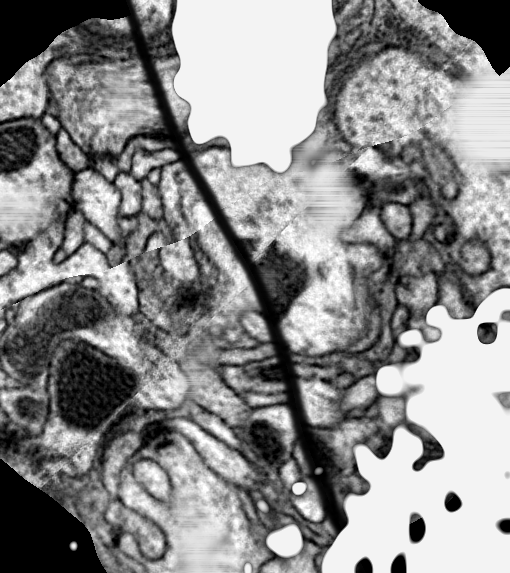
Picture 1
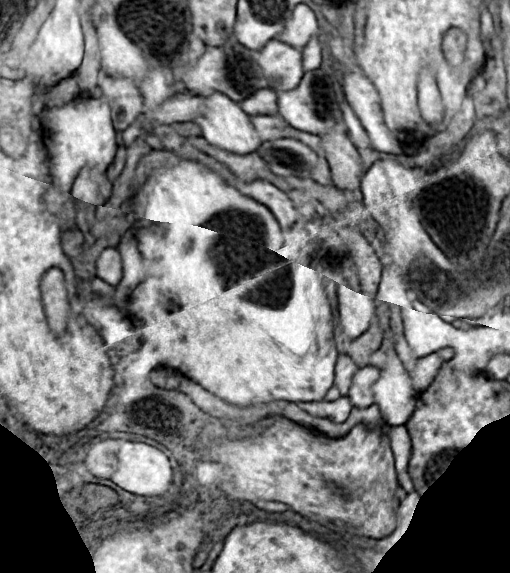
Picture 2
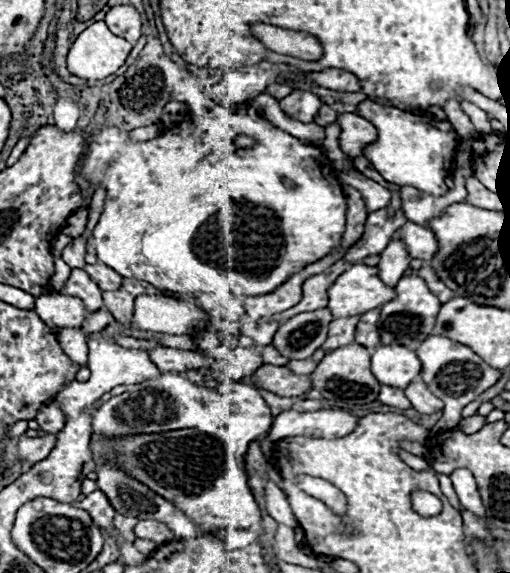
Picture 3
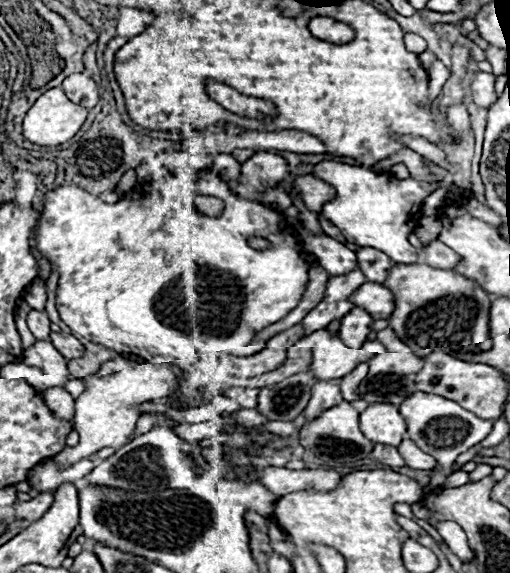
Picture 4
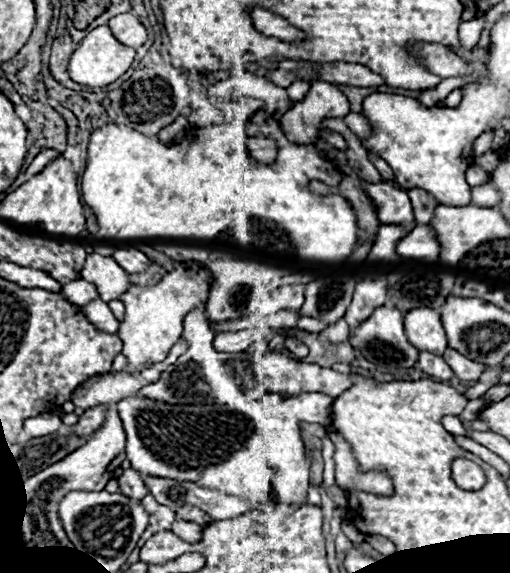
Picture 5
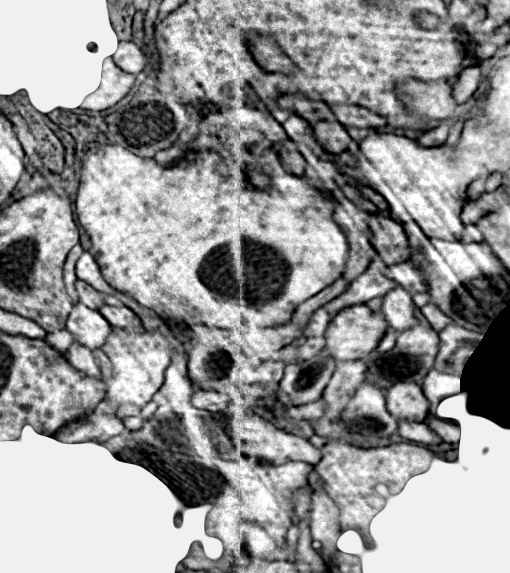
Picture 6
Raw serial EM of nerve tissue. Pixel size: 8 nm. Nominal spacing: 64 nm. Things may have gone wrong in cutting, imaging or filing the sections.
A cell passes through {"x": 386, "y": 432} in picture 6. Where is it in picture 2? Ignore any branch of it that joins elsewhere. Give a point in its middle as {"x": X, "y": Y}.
{"x": 313, "y": 106}

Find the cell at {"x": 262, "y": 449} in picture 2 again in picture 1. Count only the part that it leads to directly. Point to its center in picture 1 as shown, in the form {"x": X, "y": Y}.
{"x": 103, "y": 105}

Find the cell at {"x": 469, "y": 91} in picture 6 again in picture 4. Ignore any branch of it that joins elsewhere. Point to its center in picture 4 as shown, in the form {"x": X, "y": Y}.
{"x": 438, "y": 76}

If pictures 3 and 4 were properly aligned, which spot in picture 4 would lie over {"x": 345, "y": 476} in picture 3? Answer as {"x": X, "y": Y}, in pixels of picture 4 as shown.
{"x": 335, "y": 534}

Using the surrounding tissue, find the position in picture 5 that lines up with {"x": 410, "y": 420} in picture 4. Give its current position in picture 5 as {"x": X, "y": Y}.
{"x": 452, "y": 326}

